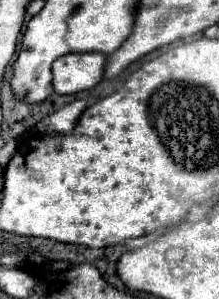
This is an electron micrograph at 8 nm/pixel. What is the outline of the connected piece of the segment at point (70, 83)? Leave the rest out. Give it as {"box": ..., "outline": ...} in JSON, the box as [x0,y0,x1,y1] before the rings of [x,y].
{"box":[52,53,106,95],"outline":[[[72,53],[58,57],[52,65],[54,91],[58,95],[72,95],[92,89],[102,81],[106,55],[102,53]]]}

